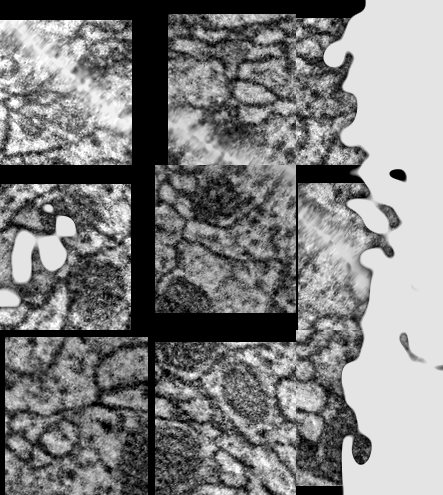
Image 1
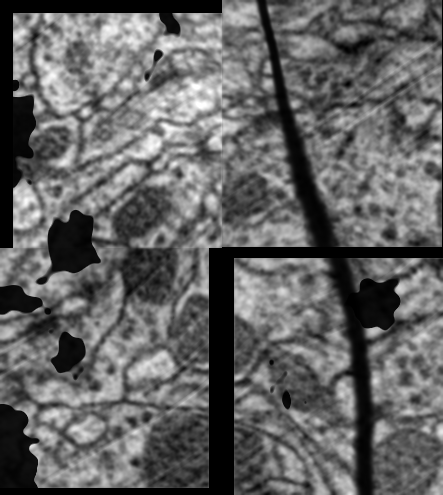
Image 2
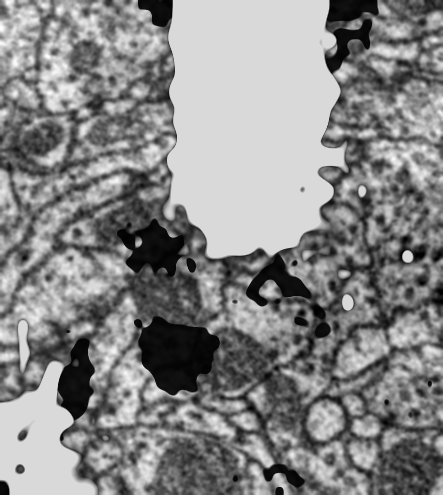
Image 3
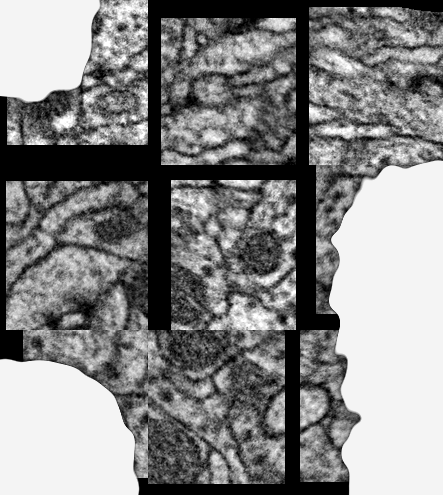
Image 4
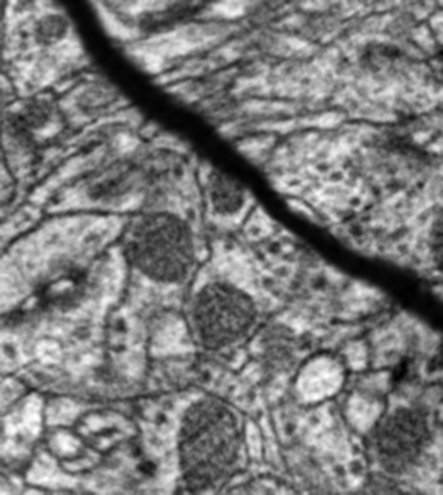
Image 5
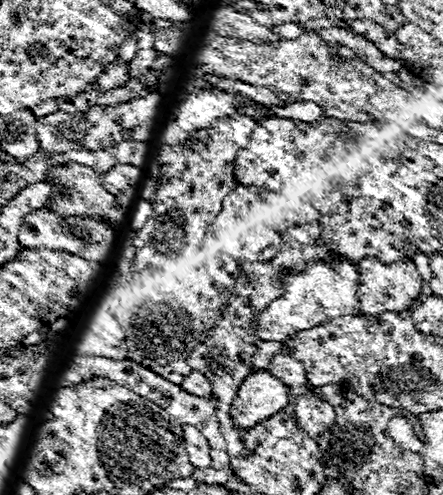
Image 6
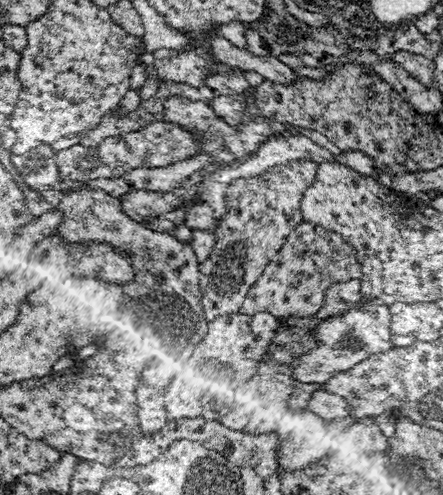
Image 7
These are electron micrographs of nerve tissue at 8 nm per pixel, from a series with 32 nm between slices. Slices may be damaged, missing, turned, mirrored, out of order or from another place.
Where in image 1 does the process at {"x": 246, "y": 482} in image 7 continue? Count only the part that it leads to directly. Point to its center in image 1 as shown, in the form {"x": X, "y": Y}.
{"x": 232, "y": 472}

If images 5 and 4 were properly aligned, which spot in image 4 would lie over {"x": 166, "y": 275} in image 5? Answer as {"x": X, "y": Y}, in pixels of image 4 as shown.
{"x": 178, "y": 318}

